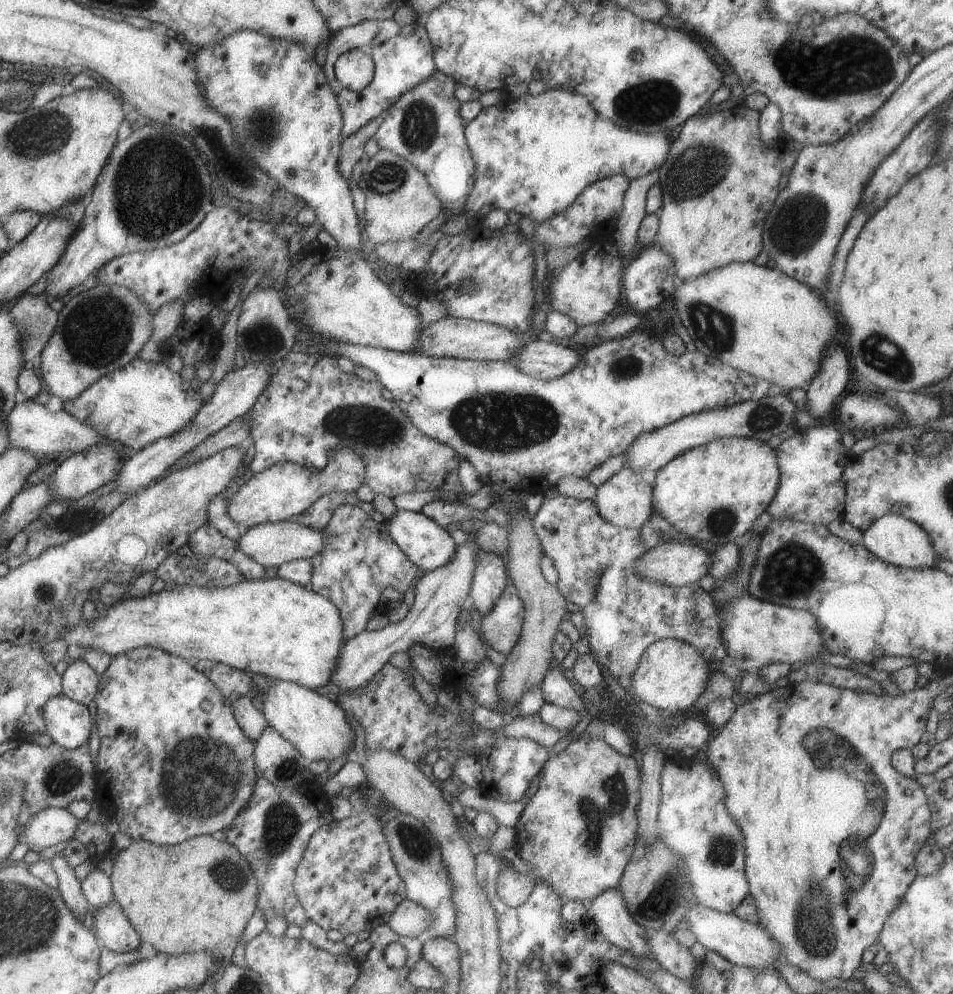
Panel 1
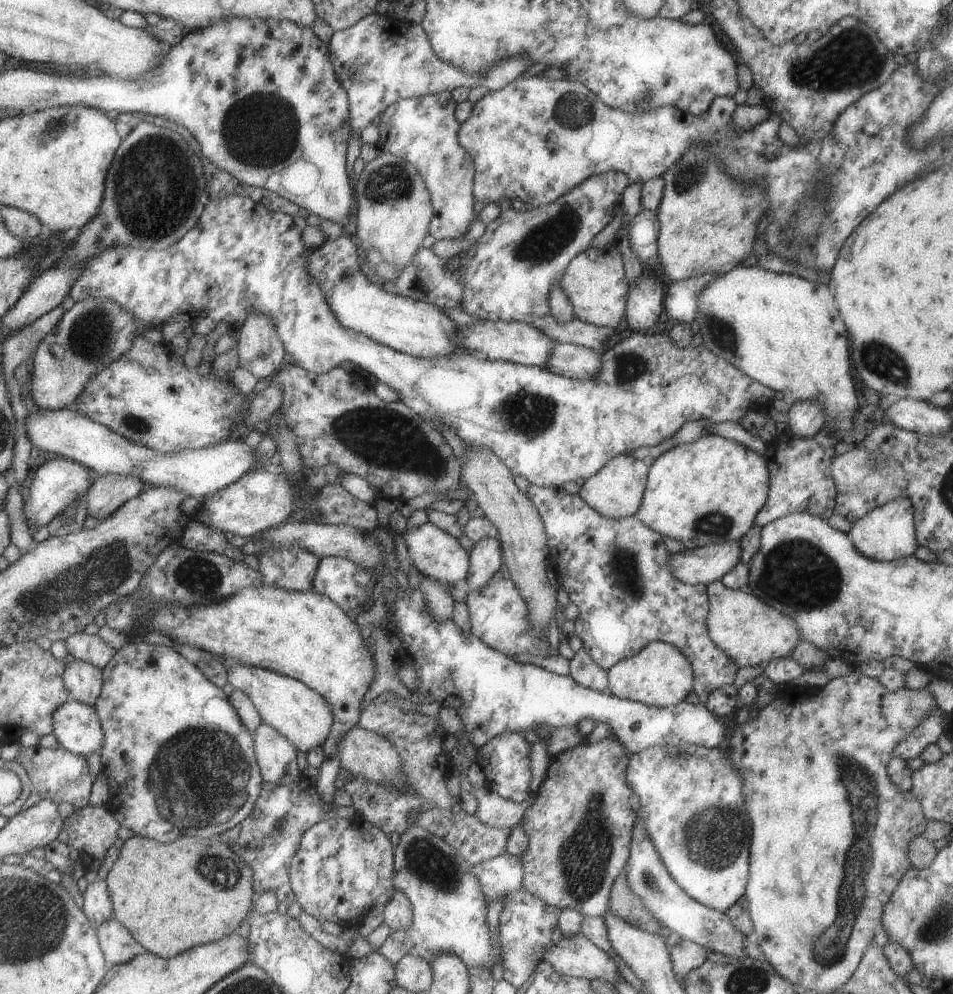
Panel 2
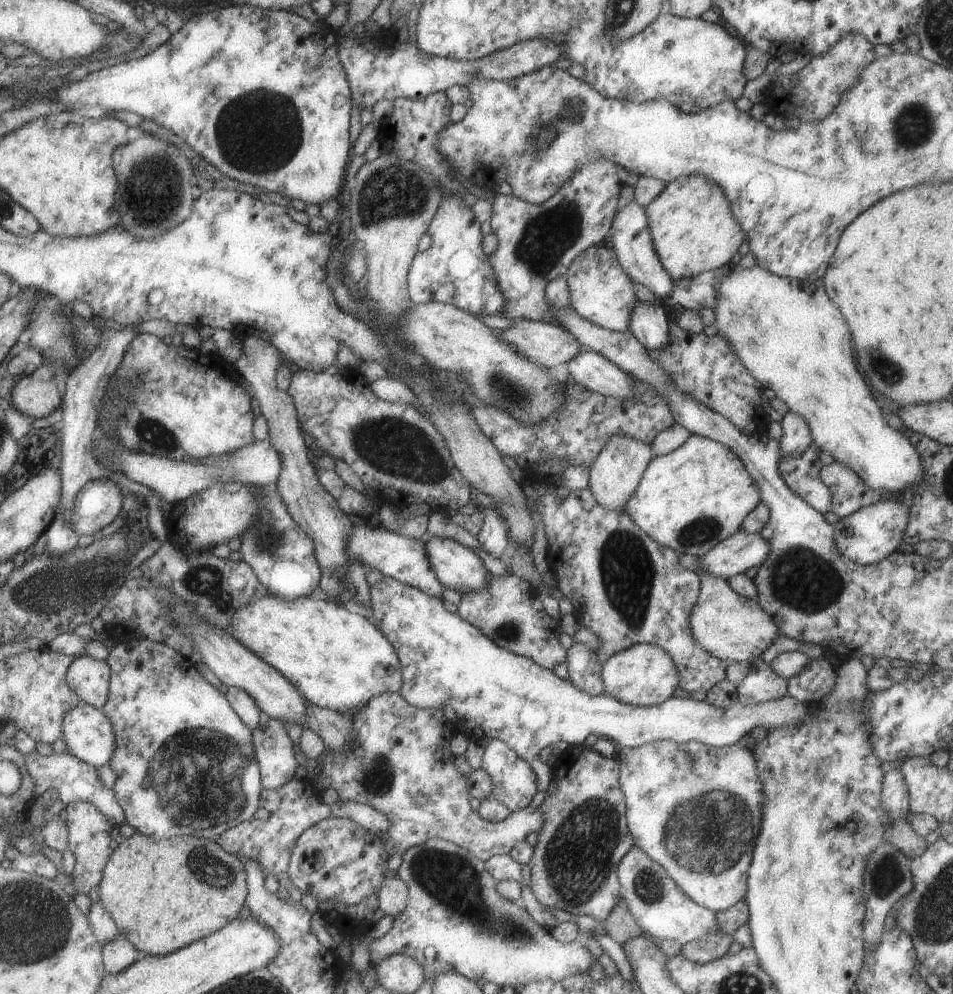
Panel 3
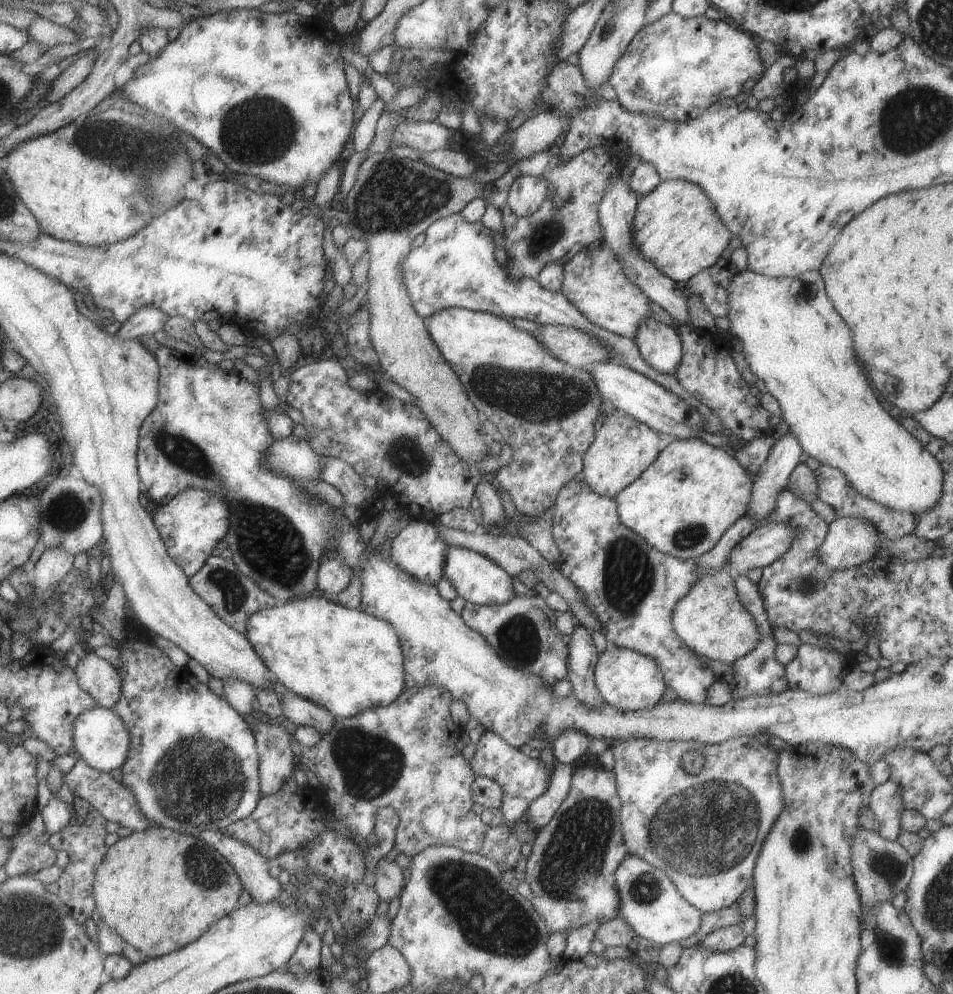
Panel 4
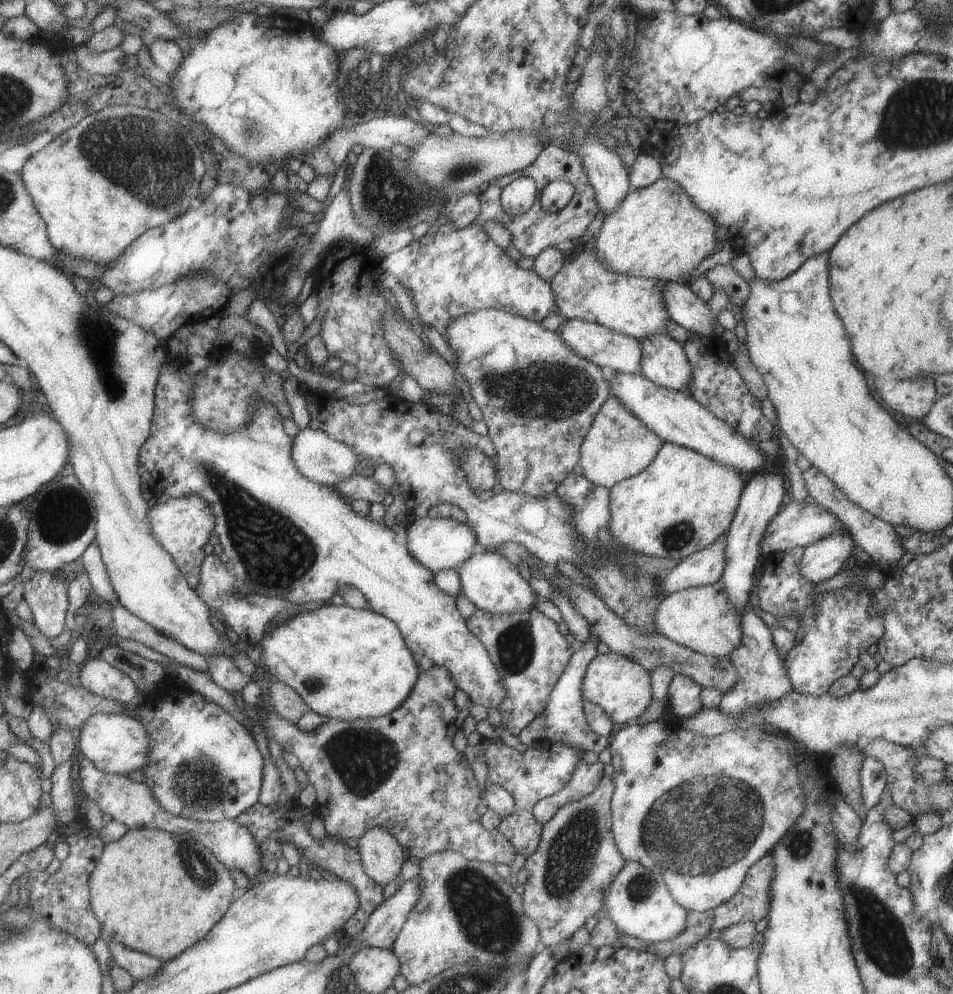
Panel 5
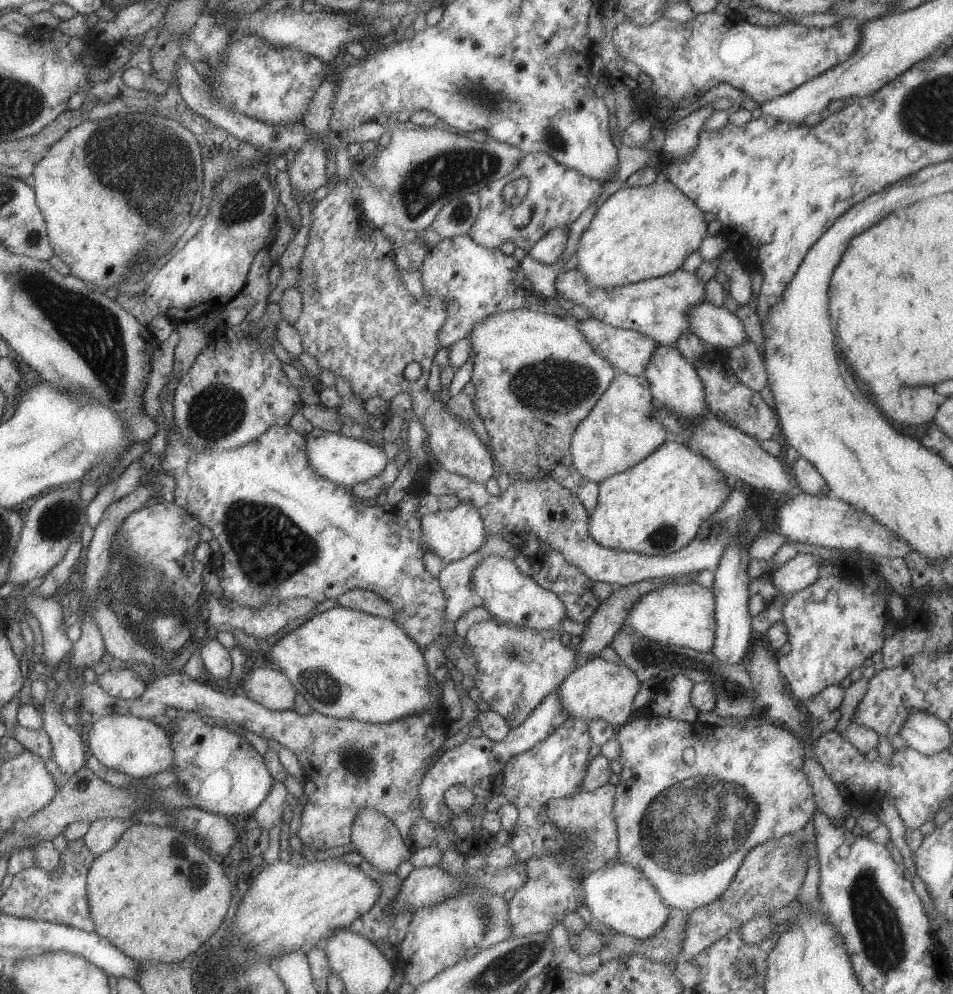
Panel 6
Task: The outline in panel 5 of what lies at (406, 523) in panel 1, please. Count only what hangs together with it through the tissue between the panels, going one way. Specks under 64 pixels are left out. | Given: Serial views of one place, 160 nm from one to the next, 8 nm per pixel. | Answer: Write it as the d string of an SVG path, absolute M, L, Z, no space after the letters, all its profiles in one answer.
M478 549L455 572L460 580L461 593L479 610L509 614L534 607L534 592L530 585L519 575L517 567L499 553Z

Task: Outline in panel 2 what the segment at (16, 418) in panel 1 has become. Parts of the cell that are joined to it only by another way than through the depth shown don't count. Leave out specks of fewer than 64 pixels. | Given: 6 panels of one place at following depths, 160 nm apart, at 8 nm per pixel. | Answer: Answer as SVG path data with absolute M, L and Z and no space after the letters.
M73 407L28 412L24 424L31 446L43 452L74 460L99 476L107 473L135 475L149 486L173 487L187 497L205 497L235 482L245 471L250 470L254 457L254 449L243 442L242 435L200 449L159 453L155 449L132 443L88 416L79 414Z

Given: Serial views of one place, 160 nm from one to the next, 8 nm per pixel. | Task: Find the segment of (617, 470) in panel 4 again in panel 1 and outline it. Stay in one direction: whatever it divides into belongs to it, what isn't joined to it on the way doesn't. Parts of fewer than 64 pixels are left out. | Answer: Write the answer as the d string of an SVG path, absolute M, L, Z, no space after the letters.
M623 466L611 478L596 487L594 501L601 518L608 523L626 529L638 529L652 513L651 489L641 473Z

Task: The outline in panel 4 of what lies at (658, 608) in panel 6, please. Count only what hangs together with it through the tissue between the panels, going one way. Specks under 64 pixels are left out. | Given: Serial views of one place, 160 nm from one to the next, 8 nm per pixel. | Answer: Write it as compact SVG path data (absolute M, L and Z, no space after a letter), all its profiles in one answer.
M705 570L671 612L671 628L685 647L703 658L733 663L755 648L759 640L757 626L741 606L734 590L734 580L725 570Z

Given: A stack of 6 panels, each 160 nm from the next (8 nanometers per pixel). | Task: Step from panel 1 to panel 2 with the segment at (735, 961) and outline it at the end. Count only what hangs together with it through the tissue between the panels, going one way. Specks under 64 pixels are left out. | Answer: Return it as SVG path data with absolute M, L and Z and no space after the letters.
M636 815L632 828L630 853L623 872L626 874L630 889L642 900L648 913L662 924L664 933L677 933L681 939L693 941L708 951L730 956L731 960L739 960L746 956L744 949L746 936L732 925L726 914L694 901L673 880L654 849L649 833L639 815Z

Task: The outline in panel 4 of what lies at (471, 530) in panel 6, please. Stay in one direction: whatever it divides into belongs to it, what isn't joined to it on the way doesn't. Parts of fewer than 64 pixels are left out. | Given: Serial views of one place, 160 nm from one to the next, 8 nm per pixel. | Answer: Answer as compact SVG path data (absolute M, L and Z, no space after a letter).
M411 518L407 526L403 530L399 530L397 535L391 539L389 551L386 554L393 560L393 564L397 564L409 576L417 578L419 582L435 585L435 582L443 574L443 563L445 562L445 550L447 548L449 545L439 538L434 523Z

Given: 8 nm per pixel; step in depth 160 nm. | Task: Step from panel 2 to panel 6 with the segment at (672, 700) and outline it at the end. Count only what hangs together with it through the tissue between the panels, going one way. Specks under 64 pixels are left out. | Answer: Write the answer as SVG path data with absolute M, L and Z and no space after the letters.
M595 655L577 665L563 679L557 692L562 707L571 718L585 720L585 722L591 719L601 719L618 729L635 715L631 704L640 686L641 682L635 673L623 663L607 662L599 655Z

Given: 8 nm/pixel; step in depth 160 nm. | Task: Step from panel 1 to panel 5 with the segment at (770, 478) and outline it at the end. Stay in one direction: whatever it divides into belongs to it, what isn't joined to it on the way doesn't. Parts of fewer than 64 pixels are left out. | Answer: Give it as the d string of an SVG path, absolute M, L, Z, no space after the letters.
M662 443L661 448L657 451L655 458L644 468L639 474L626 478L621 482L616 482L608 489L609 493L609 530L613 535L613 538L617 539L619 546L631 550L633 554L647 555L649 557L661 557L664 559L671 559L674 562L679 562L690 554L696 553L701 549L704 549L707 545L713 544L713 541L721 538L725 535L726 530L730 527L732 518L737 508L741 491L745 484L745 476L741 475L739 471L733 467L728 467L718 463L716 460L707 458L701 453L695 452L694 450L679 446L675 443Z

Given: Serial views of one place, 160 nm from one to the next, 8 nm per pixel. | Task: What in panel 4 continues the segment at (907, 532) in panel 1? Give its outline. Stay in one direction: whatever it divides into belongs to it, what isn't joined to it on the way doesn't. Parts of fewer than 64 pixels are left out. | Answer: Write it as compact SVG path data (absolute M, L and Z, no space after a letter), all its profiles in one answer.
M835 517L827 524L825 539L817 548L817 560L829 570L864 564L879 549L879 533L867 520Z

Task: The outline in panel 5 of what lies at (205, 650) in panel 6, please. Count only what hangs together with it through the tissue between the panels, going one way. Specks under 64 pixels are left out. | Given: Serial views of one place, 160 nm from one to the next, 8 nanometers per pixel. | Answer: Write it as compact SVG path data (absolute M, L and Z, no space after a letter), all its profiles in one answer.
M215 655L208 658L208 675L212 678L212 681L222 688L224 691L239 692L243 686L249 681L249 677L243 675L233 661L223 655Z

